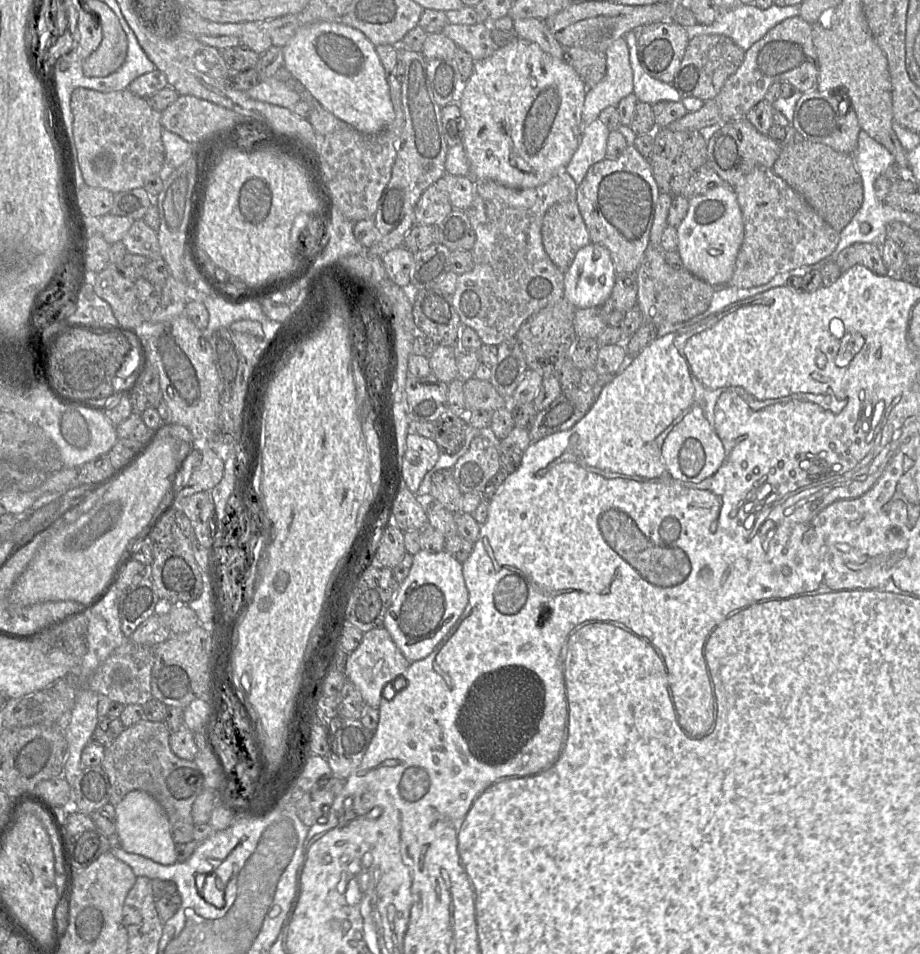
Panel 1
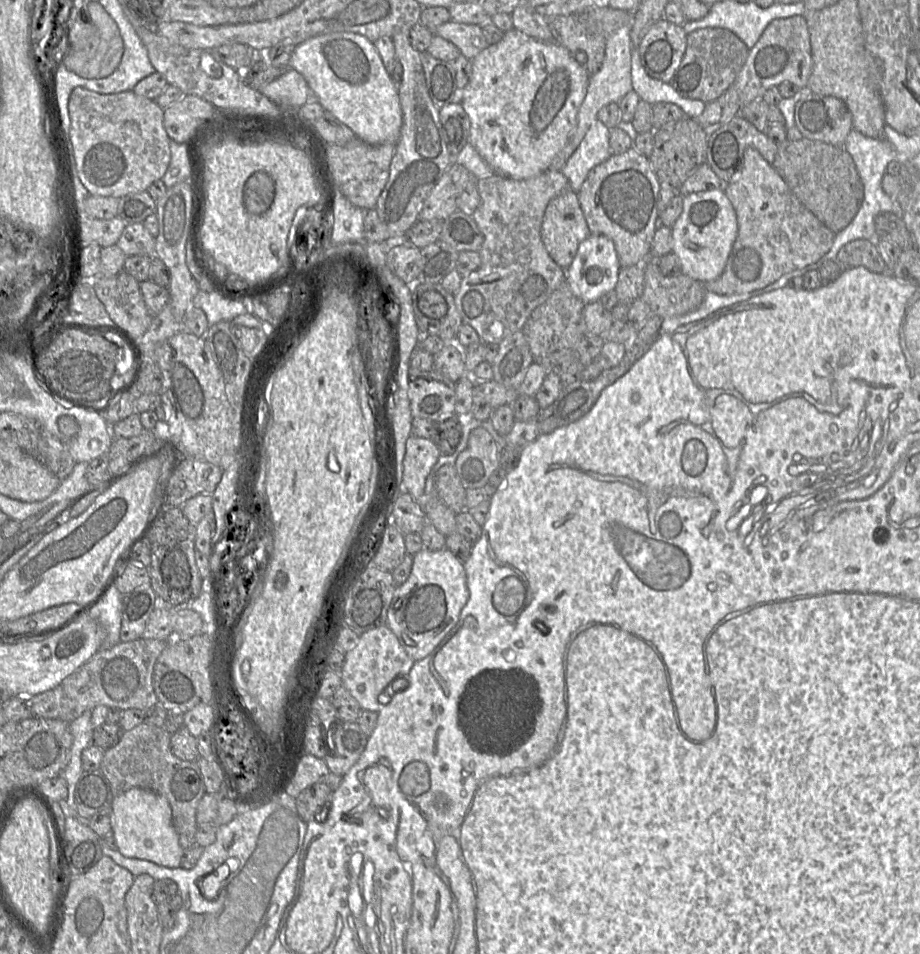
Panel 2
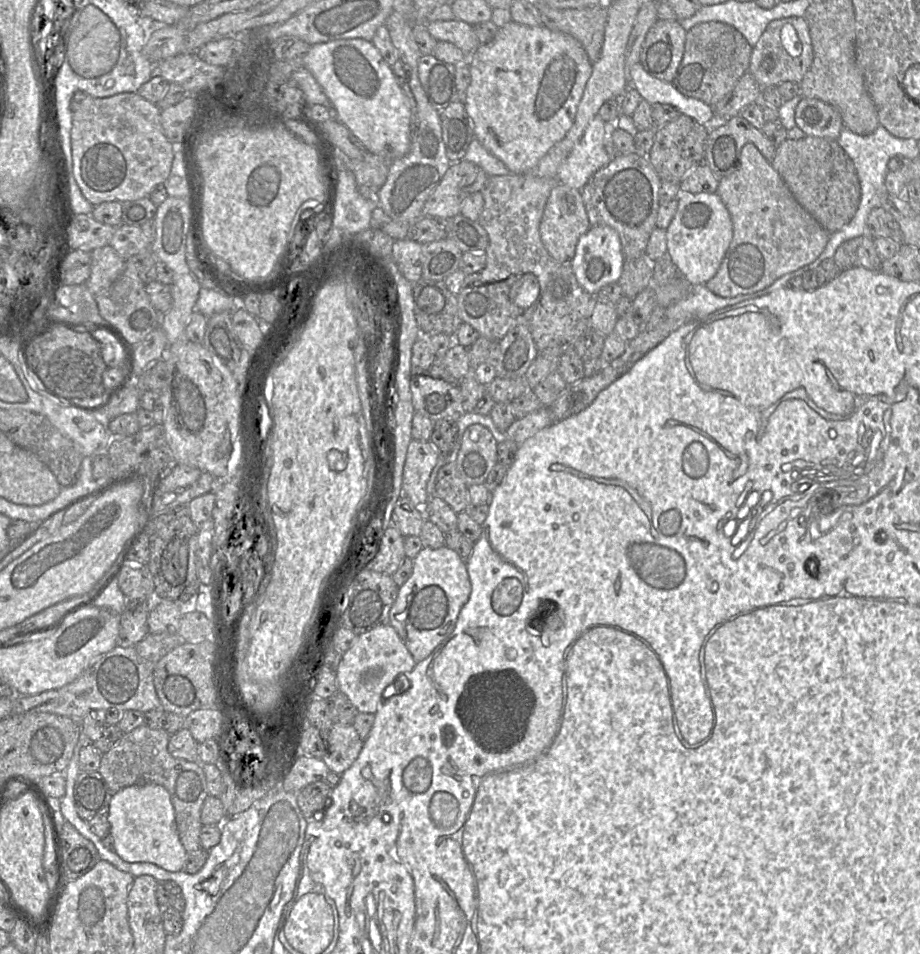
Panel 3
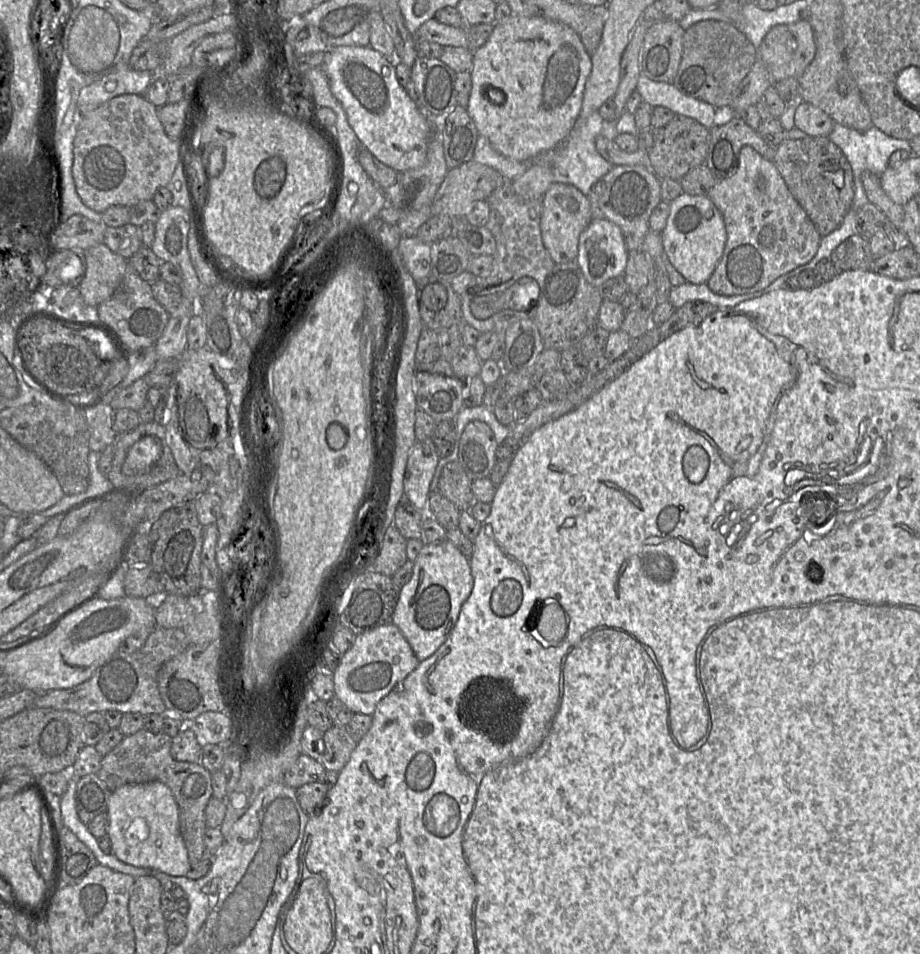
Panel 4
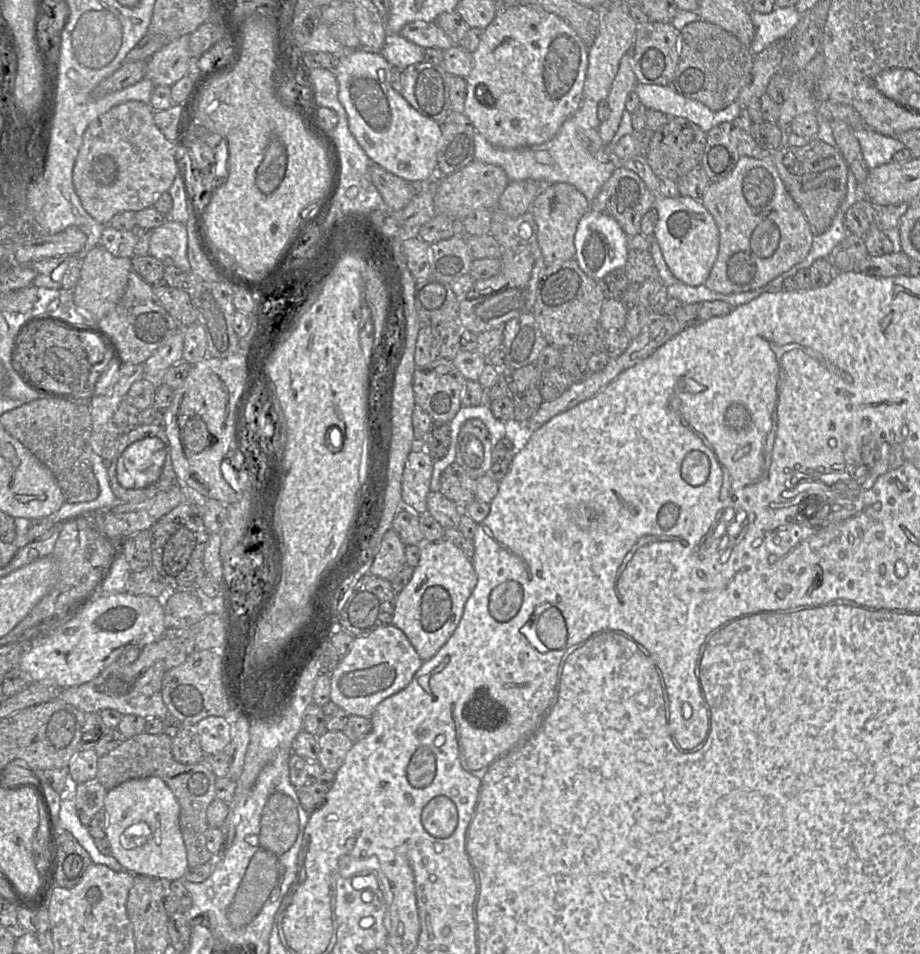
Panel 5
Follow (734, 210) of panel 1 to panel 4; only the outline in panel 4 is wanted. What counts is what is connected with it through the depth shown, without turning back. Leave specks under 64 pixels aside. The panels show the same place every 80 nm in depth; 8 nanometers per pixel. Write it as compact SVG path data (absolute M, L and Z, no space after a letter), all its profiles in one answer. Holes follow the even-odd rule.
M682 192L670 202L670 213L661 239L668 260L686 282L704 284L722 257L727 232L722 214L707 196L692 196Z

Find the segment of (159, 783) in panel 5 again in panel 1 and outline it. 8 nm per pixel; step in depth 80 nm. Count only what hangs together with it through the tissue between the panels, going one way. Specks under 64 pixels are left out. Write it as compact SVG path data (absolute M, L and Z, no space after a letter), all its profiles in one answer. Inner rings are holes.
M133 790L115 806L116 833L120 847L128 852L143 856L162 865L177 862L175 843L170 832L166 812L162 806L147 792Z

